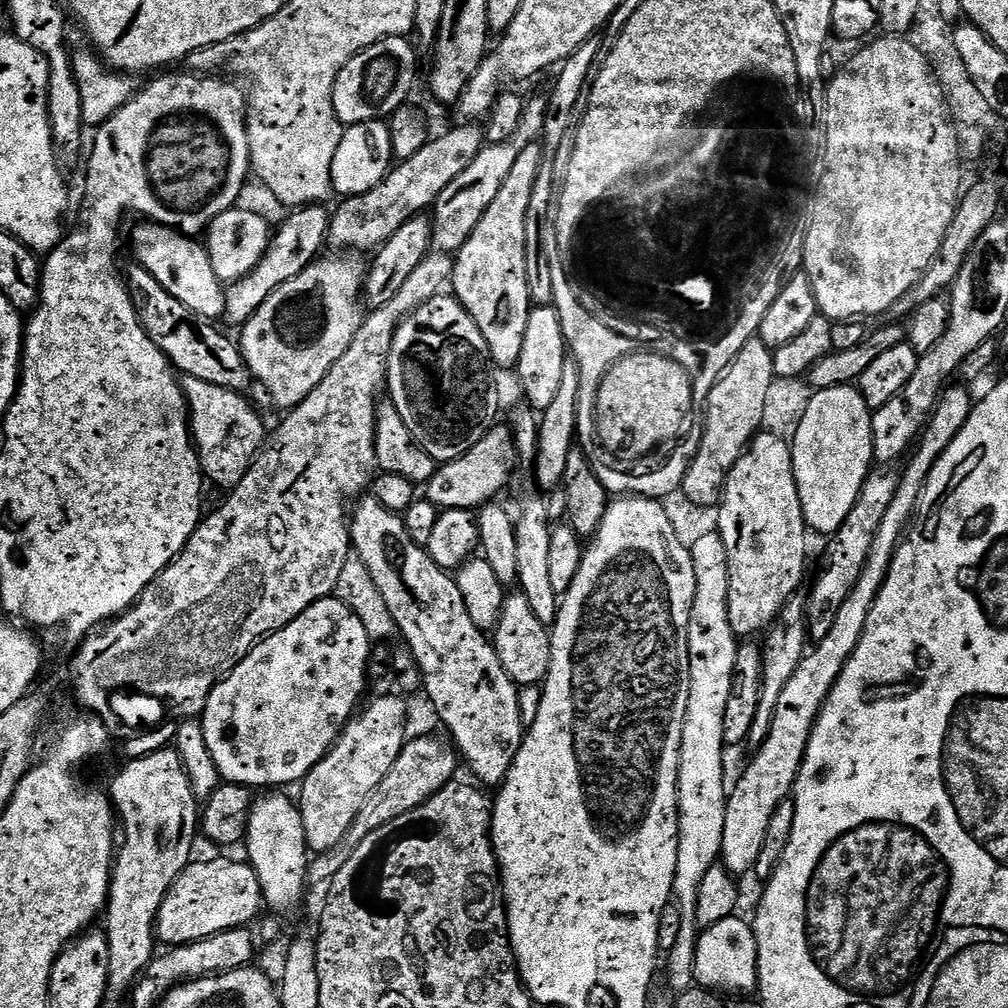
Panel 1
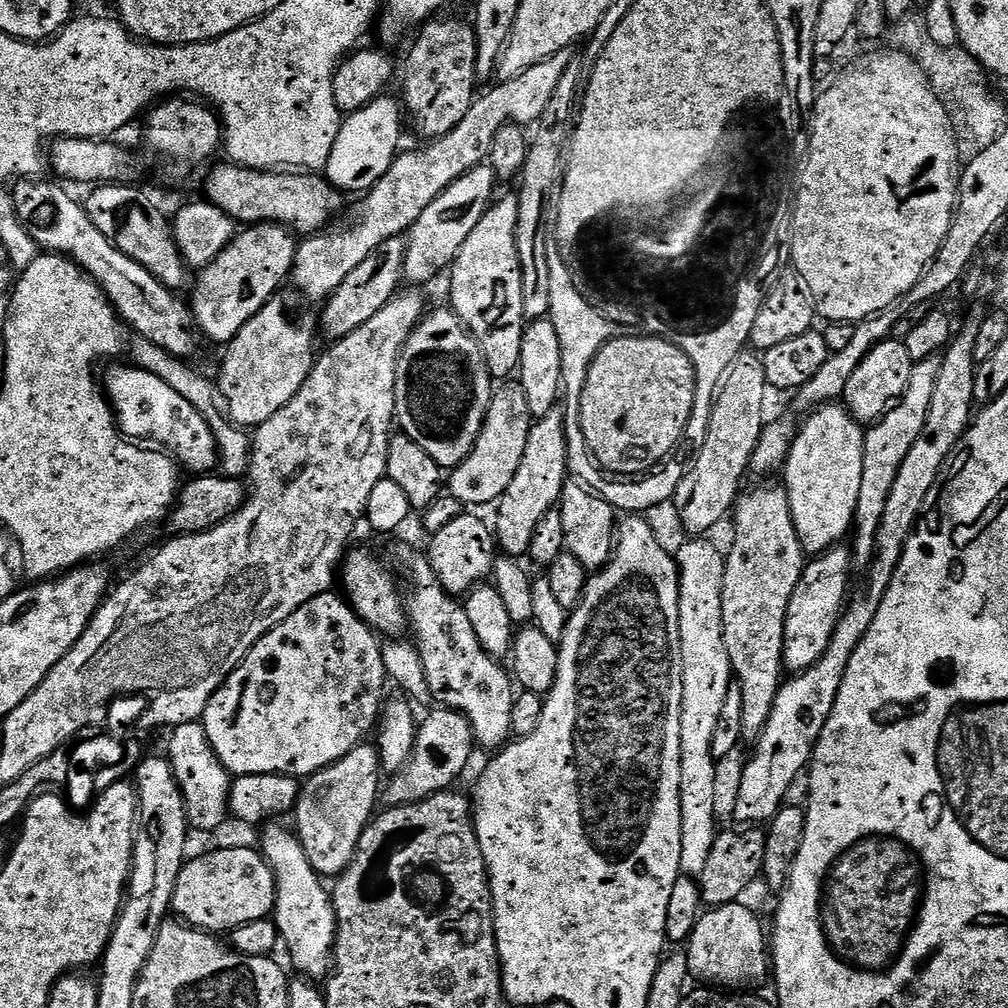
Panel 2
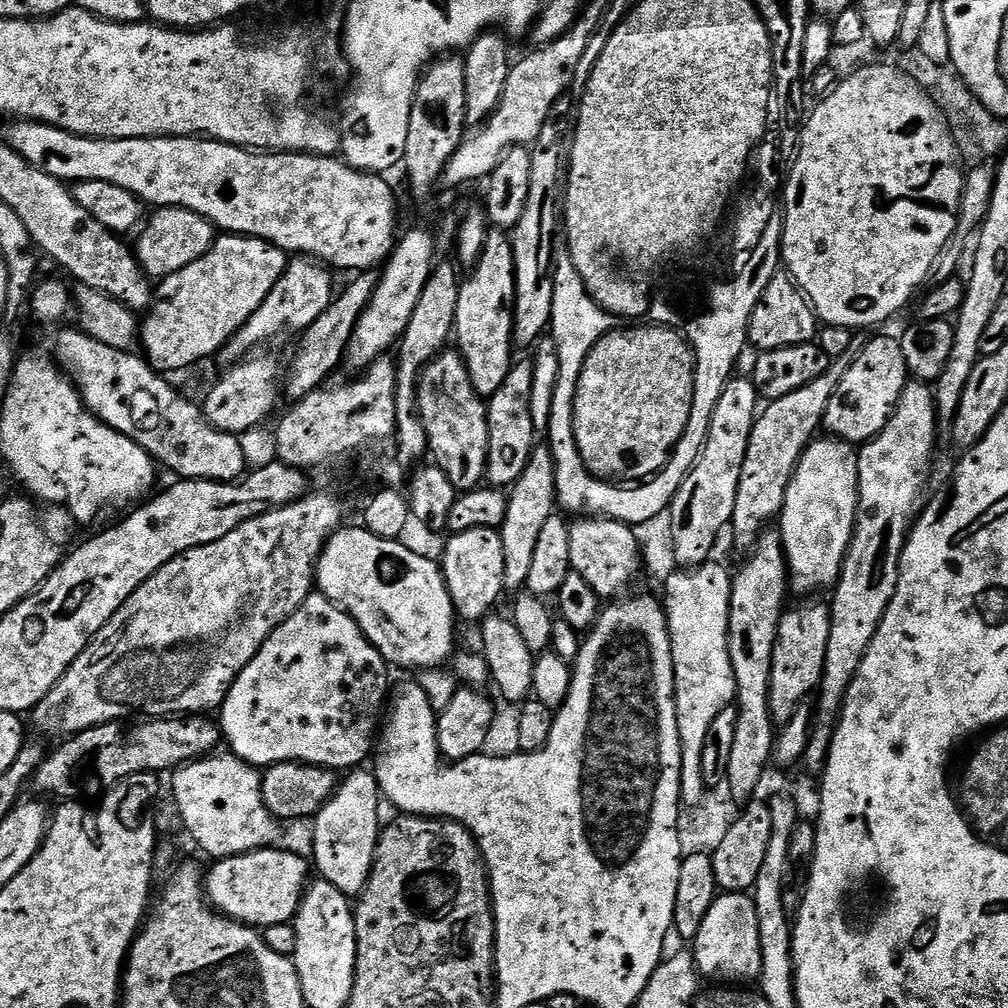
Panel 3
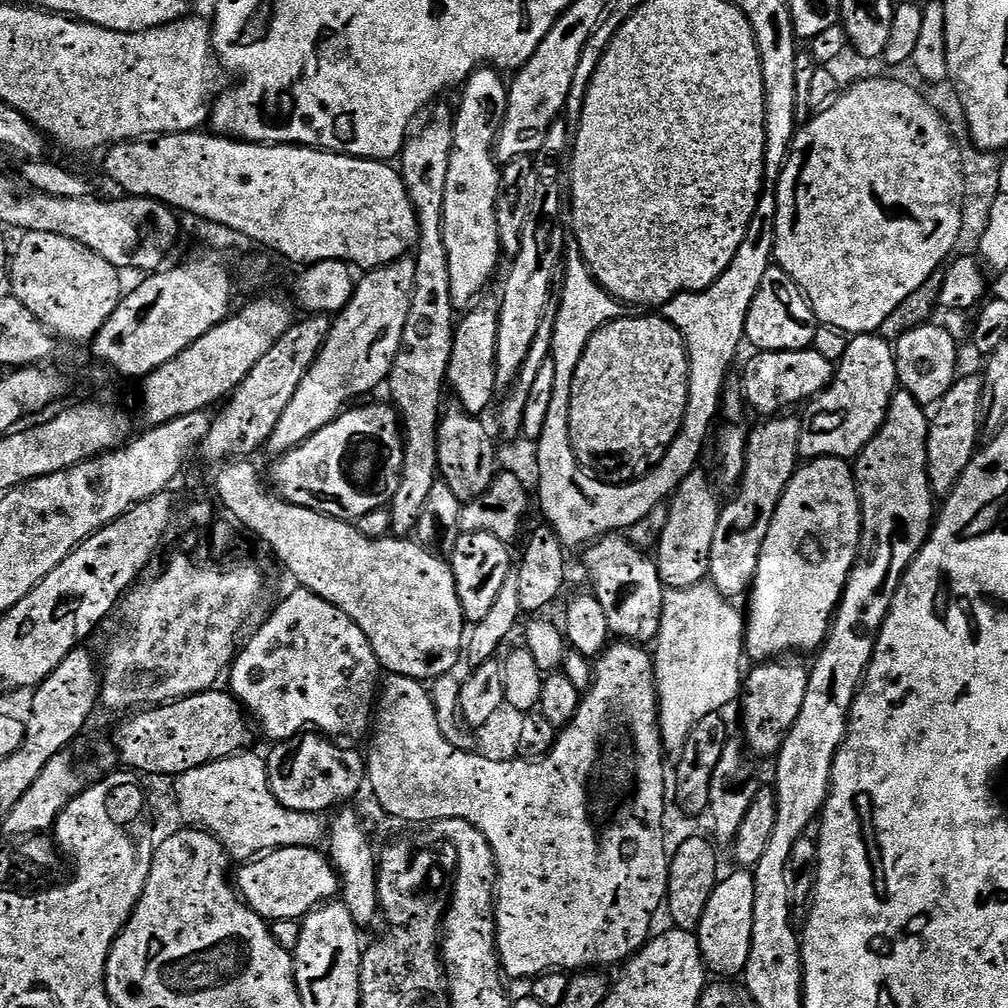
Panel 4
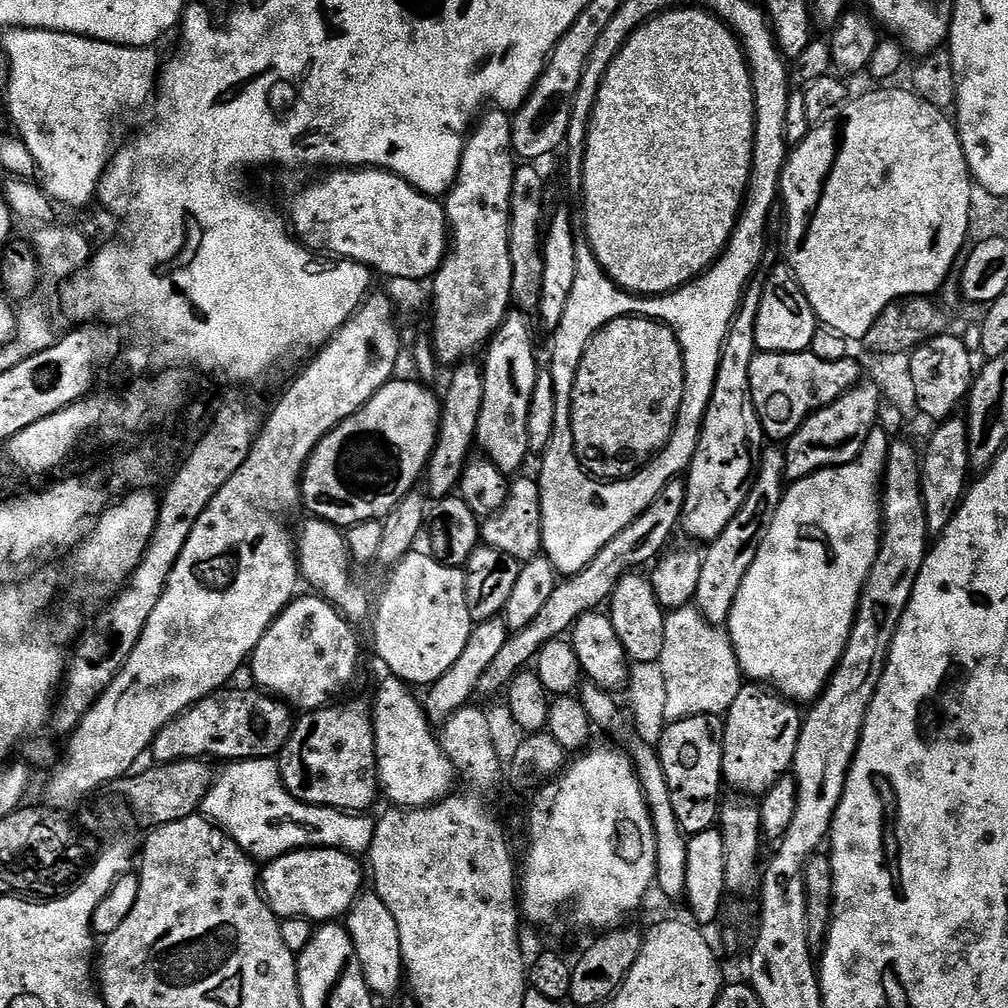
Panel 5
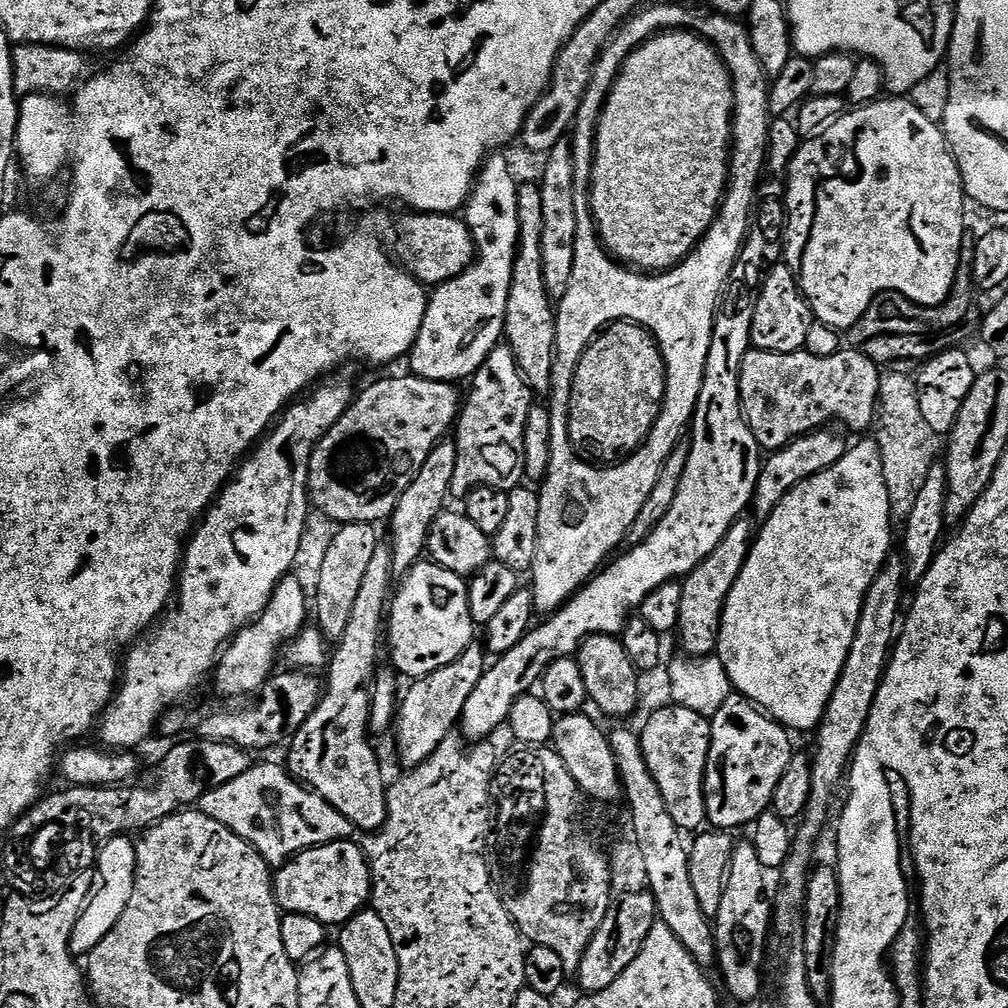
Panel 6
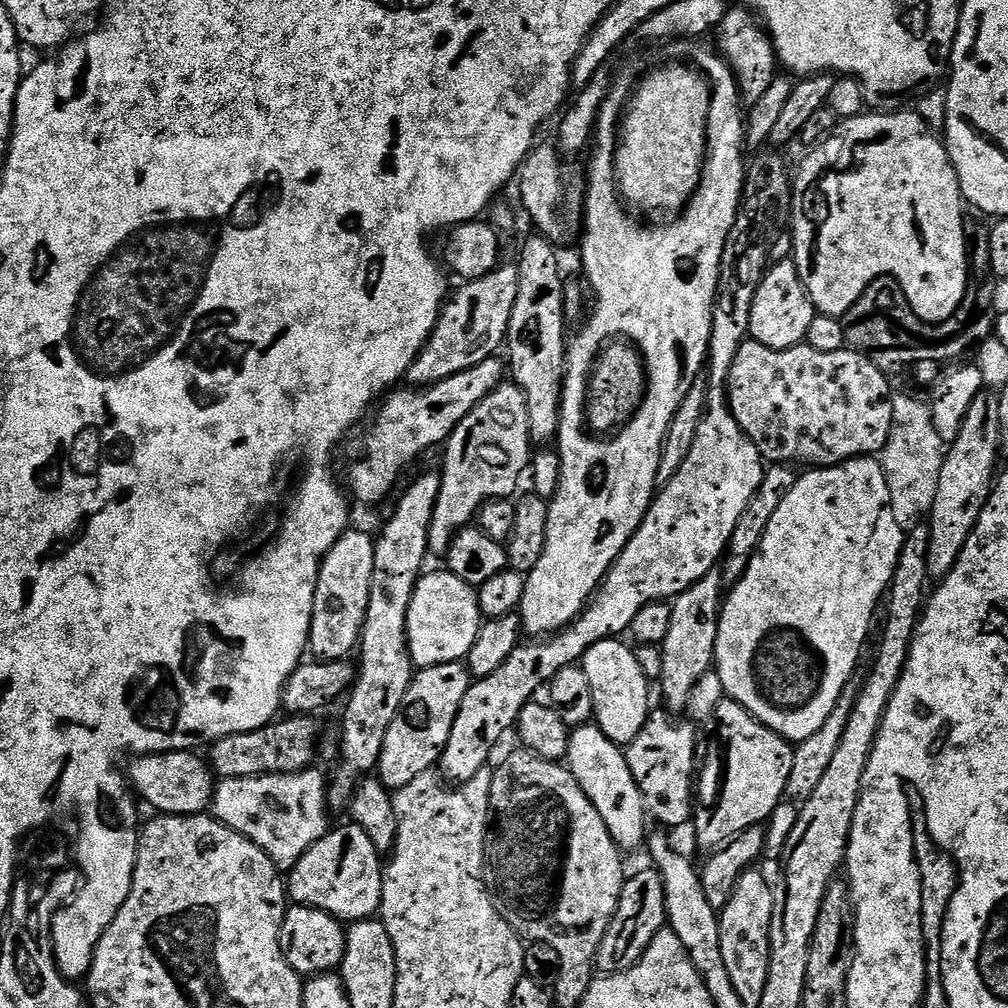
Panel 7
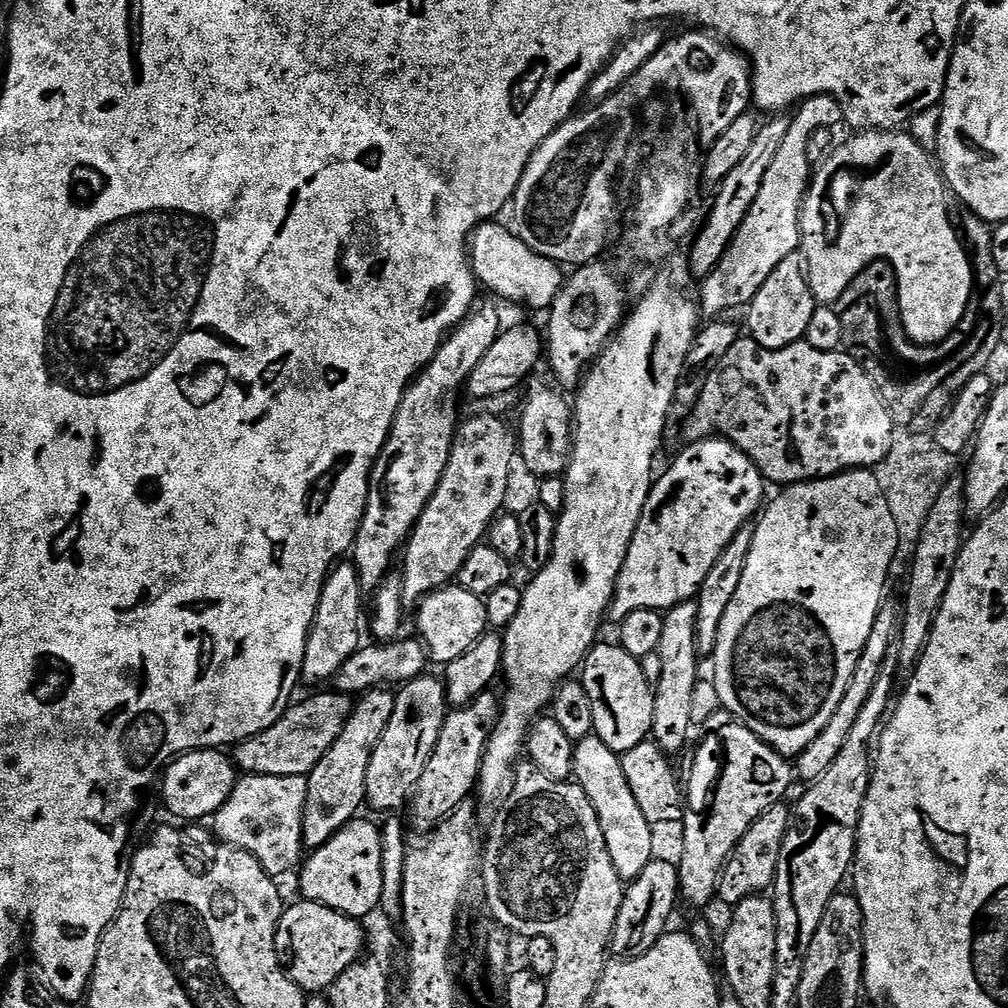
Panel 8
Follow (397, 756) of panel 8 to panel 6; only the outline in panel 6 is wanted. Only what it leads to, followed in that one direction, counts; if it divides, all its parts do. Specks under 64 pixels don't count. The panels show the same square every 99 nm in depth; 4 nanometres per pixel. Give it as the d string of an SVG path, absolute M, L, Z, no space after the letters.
M473 642L454 662L434 670L429 676L419 677L416 684L408 693L403 693L402 703L398 708L398 716L404 719L404 741L400 744L400 760L408 764L409 769L414 769L420 764L424 764L442 746L442 742L447 736L453 735L454 729L461 723L464 714L466 698L478 686L486 667L486 652L479 643Z

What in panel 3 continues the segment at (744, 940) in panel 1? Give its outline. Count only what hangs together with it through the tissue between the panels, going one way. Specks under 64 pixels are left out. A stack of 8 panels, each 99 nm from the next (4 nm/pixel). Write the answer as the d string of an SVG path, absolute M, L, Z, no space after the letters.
M744 892L719 895L693 941L692 953L697 971L707 981L716 980L718 984L755 981L761 972L761 939L758 938L755 899Z

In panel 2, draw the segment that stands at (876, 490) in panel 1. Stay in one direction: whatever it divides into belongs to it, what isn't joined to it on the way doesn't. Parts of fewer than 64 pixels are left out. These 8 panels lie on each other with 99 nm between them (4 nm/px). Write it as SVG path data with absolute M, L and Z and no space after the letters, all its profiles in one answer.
M844 547L829 548L826 552L813 555L805 563L798 586L794 586L794 594L790 594L784 627L784 666L789 673L799 674L814 666L814 662L826 654L830 638L834 638L834 630L850 596L848 583L852 580L854 569L853 549Z

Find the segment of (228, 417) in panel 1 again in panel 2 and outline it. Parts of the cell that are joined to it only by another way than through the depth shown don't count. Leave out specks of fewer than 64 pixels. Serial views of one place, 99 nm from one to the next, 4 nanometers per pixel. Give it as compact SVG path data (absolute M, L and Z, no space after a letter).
M135 337L133 341L133 344L131 341L128 350L131 363L137 368L154 374L154 376L160 378L162 382L166 382L168 386L173 387L182 398L185 398L186 402L190 402L199 413L206 417L208 424L215 434L218 466L221 473L228 479L241 479L245 477L250 468L251 439L243 429L237 428L227 420L225 415L221 414L215 383L213 381L211 383L208 379L200 376L194 369L190 368L187 365L189 363L184 361L181 357L171 356L168 352L162 350L161 347L154 346L149 339Z

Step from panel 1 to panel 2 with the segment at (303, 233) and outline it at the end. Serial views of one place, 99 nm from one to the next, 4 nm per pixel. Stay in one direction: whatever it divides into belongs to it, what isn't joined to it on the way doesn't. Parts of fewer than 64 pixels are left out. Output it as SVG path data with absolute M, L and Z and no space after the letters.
M265 222L245 227L243 231L233 236L231 243L207 268L199 269L197 276L200 277L197 280L195 277L191 289L190 307L197 329L220 346L228 345L238 330L281 291L280 283L289 279L296 261L298 240L289 229Z

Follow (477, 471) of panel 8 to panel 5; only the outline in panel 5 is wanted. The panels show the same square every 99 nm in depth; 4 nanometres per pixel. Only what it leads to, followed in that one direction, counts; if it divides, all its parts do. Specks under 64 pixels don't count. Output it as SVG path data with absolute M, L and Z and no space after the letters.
M509 311L500 329L488 341L483 353L484 360L482 359L484 389L478 414L476 444L484 451L481 453L494 461L505 474L519 473L524 459L530 456L527 420L538 365L536 366L536 352L532 349L532 328L528 325L528 320L529 317L519 311Z

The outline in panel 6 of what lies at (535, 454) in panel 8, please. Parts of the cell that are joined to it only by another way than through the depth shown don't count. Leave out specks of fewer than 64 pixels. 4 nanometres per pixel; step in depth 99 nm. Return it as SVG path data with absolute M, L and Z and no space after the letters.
M537 183L520 184L520 247L512 275L510 302L507 304L505 335L520 370L535 393L551 391L553 362L556 358L557 324L554 301L546 288L542 266L542 196Z

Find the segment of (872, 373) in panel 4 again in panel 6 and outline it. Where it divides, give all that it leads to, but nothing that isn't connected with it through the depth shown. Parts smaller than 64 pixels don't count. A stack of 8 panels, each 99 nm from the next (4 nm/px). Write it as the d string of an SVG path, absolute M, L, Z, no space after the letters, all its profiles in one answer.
M817 430L807 432L805 436L800 436L797 440L791 440L785 448L777 448L771 453L772 456L763 461L756 493L752 496L751 507L756 508L760 518L768 517L773 510L798 486L802 481L808 480L814 474L834 466L842 459L849 450L849 441L844 441L836 432L832 430Z

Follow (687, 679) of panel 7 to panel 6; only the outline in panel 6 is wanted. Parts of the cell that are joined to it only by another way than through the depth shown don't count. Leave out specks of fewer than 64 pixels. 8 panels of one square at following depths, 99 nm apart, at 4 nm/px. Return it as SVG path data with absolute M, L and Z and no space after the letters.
M748 518L737 520L735 526L718 542L714 554L710 554L689 576L683 577L682 607L679 615L679 635L689 657L699 658L715 653L719 643L721 614L726 606L726 598L742 574L748 552L752 548L754 528Z

